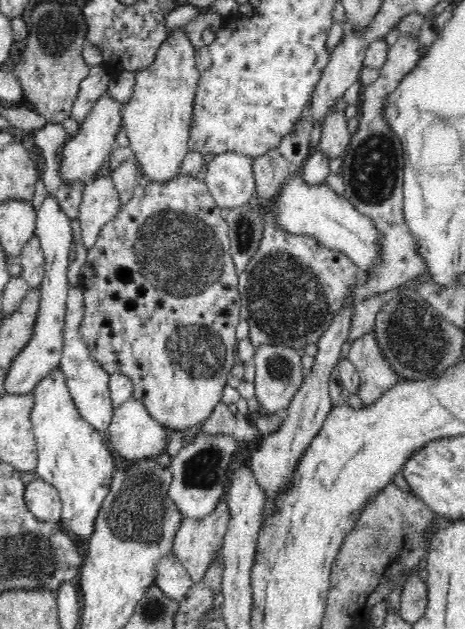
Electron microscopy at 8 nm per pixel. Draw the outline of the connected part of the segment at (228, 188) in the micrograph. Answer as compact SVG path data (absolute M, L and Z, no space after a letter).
M225 152L204 167L201 178L219 209L248 205L255 197L256 181L252 158L235 152Z

